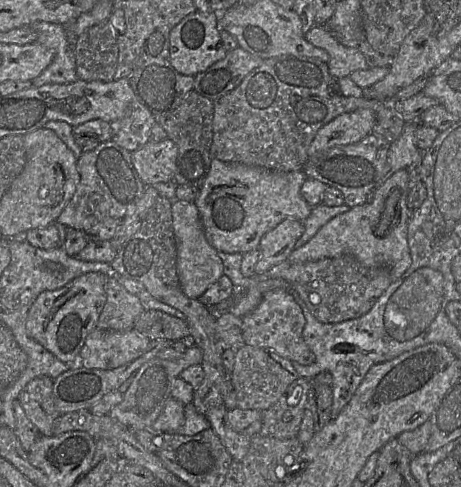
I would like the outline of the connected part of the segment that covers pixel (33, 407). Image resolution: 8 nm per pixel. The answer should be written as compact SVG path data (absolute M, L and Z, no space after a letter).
M48 376L32 379L19 393L18 401L40 435L52 436L53 422L61 415L54 403L53 379Z

